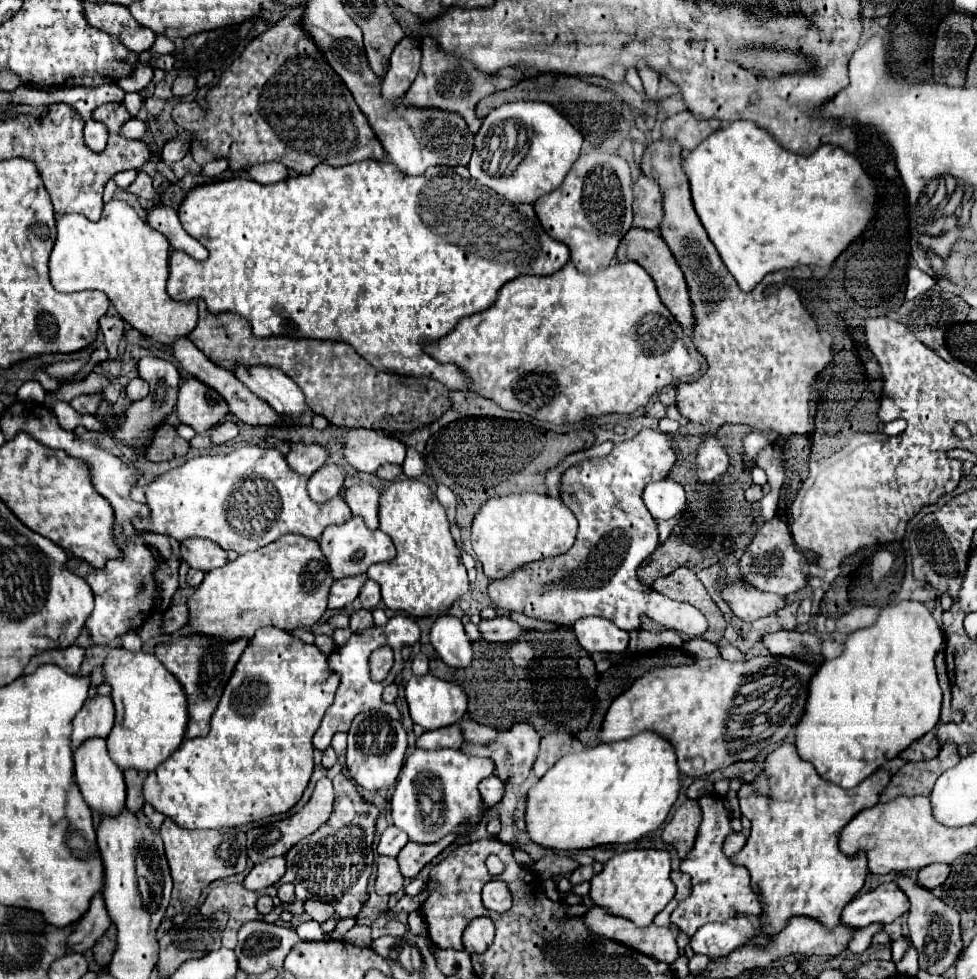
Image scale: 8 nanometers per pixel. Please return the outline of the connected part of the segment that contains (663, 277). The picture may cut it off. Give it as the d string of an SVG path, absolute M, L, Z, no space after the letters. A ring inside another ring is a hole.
M630 228L630 232L622 238L622 244L618 246L618 258L620 258L620 262L626 262L626 260L638 262L654 278L664 306L674 314L674 318L682 324L682 328L690 332L694 326L694 306L690 304L690 292L686 288L686 278L684 278L684 272L678 268L674 254L670 252L666 242L662 240L662 236L652 230Z

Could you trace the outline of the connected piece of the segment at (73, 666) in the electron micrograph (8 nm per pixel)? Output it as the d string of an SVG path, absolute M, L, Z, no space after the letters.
M72 644L70 648L60 648L60 650L44 650L44 652L36 654L36 656L28 662L24 674L32 674L32 672L34 672L38 666L42 666L42 664L58 664L58 666L64 668L68 674L78 674L80 664L82 664L82 660L84 660L84 652L86 652L86 650L84 650L82 646L78 646L78 644Z

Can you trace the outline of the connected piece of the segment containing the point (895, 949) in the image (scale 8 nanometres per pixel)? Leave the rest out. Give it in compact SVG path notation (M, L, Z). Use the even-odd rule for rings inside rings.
M902 936L900 940L892 942L892 960L894 960L894 962L900 962L902 956L906 954L906 950L908 950L908 938Z

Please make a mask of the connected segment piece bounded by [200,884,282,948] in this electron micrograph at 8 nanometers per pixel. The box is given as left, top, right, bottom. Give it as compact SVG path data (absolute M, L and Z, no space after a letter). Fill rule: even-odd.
M226 884L224 888L222 886L214 888L206 896L204 904L200 906L202 914L212 914L216 910L222 910L230 916L228 924L224 928L224 934L222 934L222 946L234 948L236 946L236 932L248 920L258 920L260 918L264 922L276 922L280 918L282 902L276 900L276 890L270 886L262 892L270 894L274 898L274 910L270 914L260 914L258 910L254 910L254 902L260 894L252 892L252 890L246 890L242 884Z

